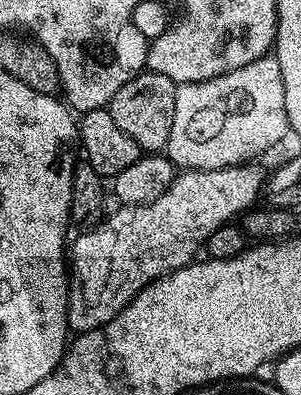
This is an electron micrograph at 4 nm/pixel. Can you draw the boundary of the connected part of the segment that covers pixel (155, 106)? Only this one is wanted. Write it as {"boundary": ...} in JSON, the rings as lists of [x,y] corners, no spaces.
{"boundary":[[[143,70],[133,76],[110,99],[108,110],[116,121],[116,126],[136,142],[139,149],[146,154],[158,154],[165,149],[172,134],[172,118],[176,118],[176,90],[178,85],[164,74]]]}

